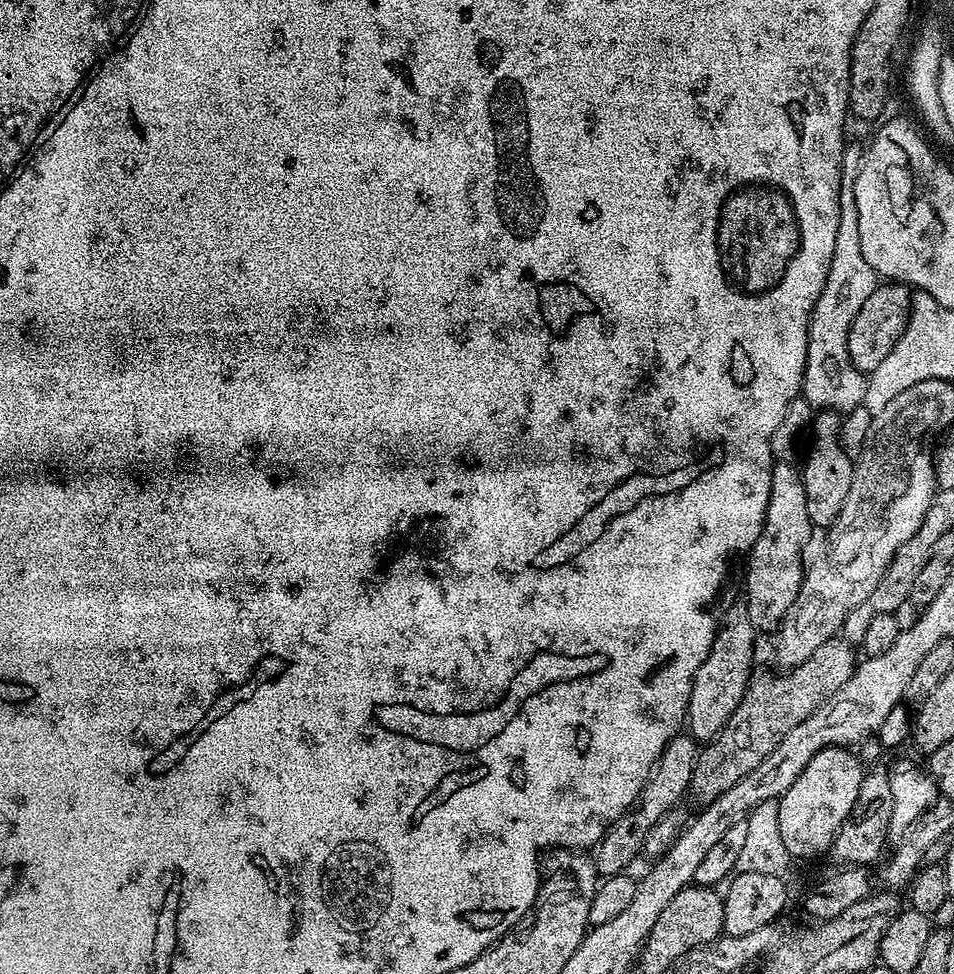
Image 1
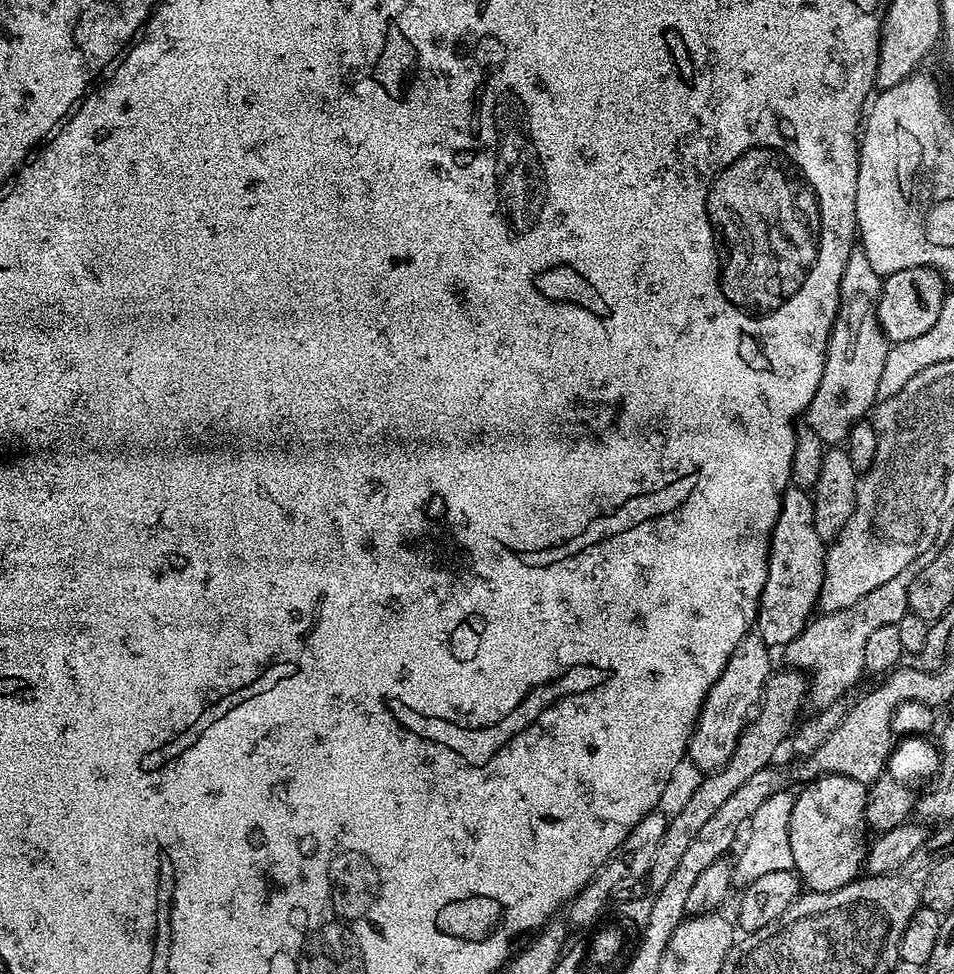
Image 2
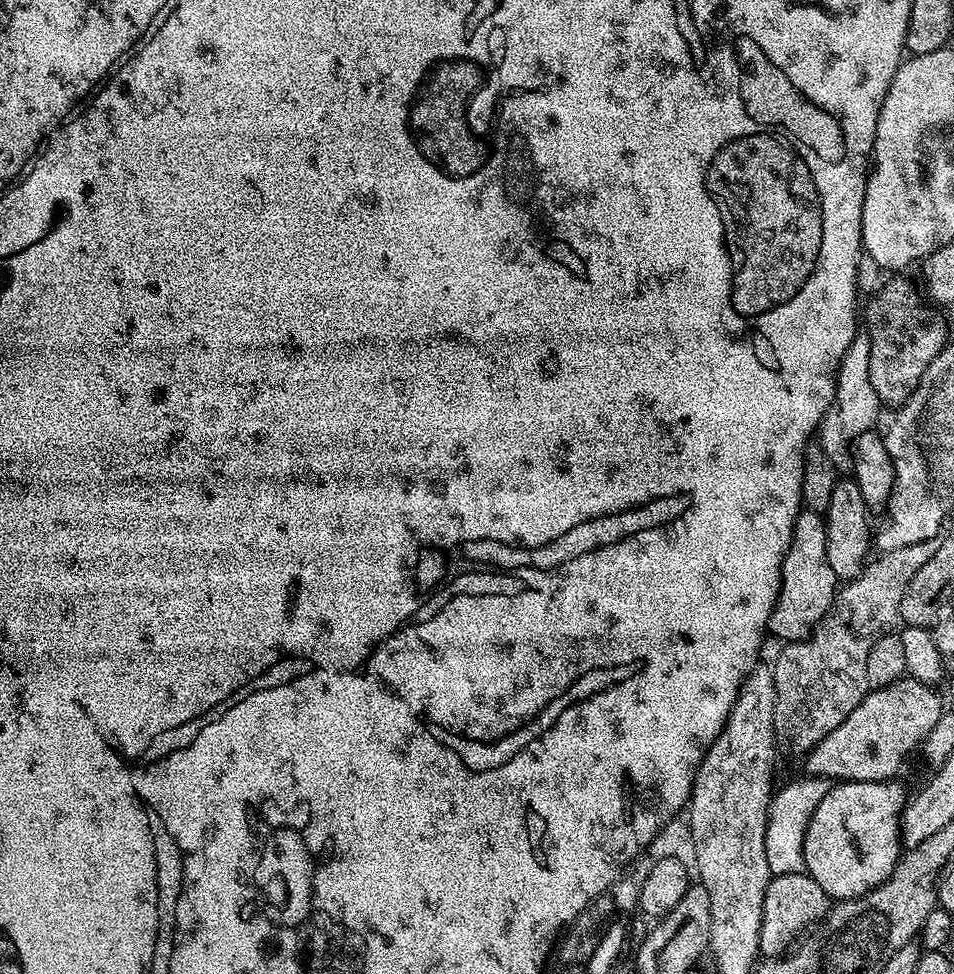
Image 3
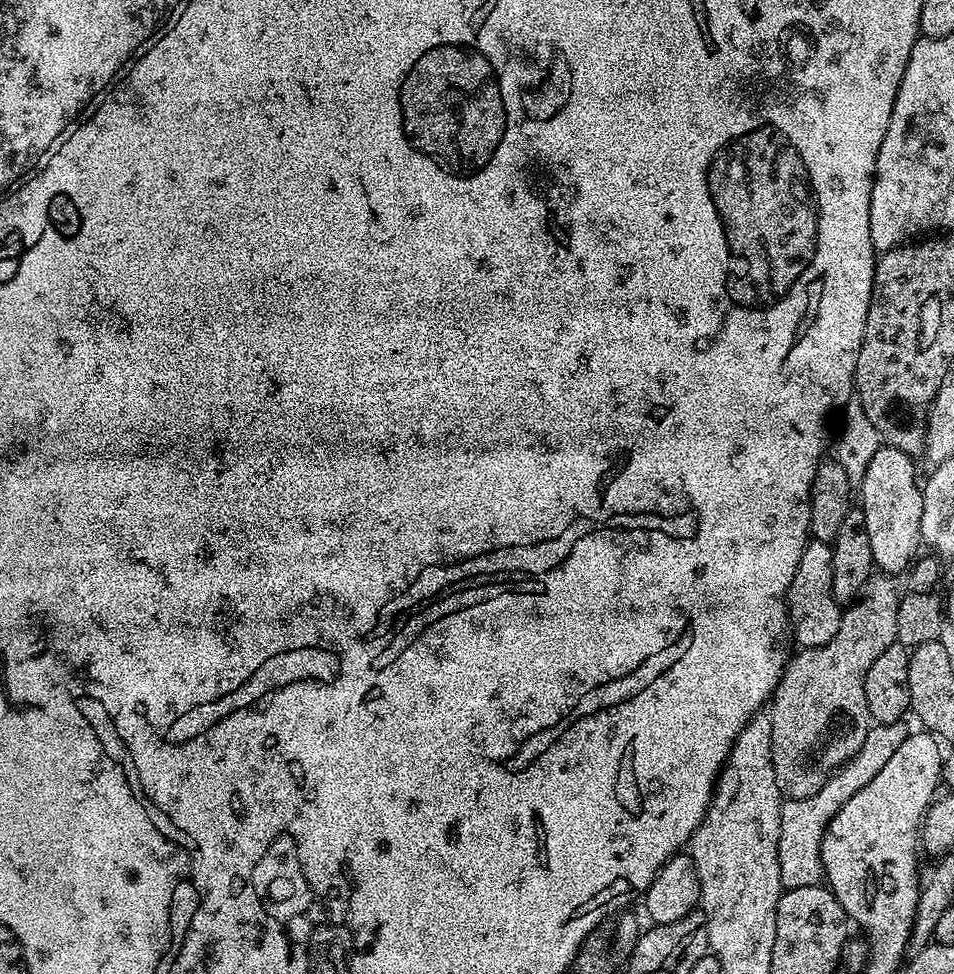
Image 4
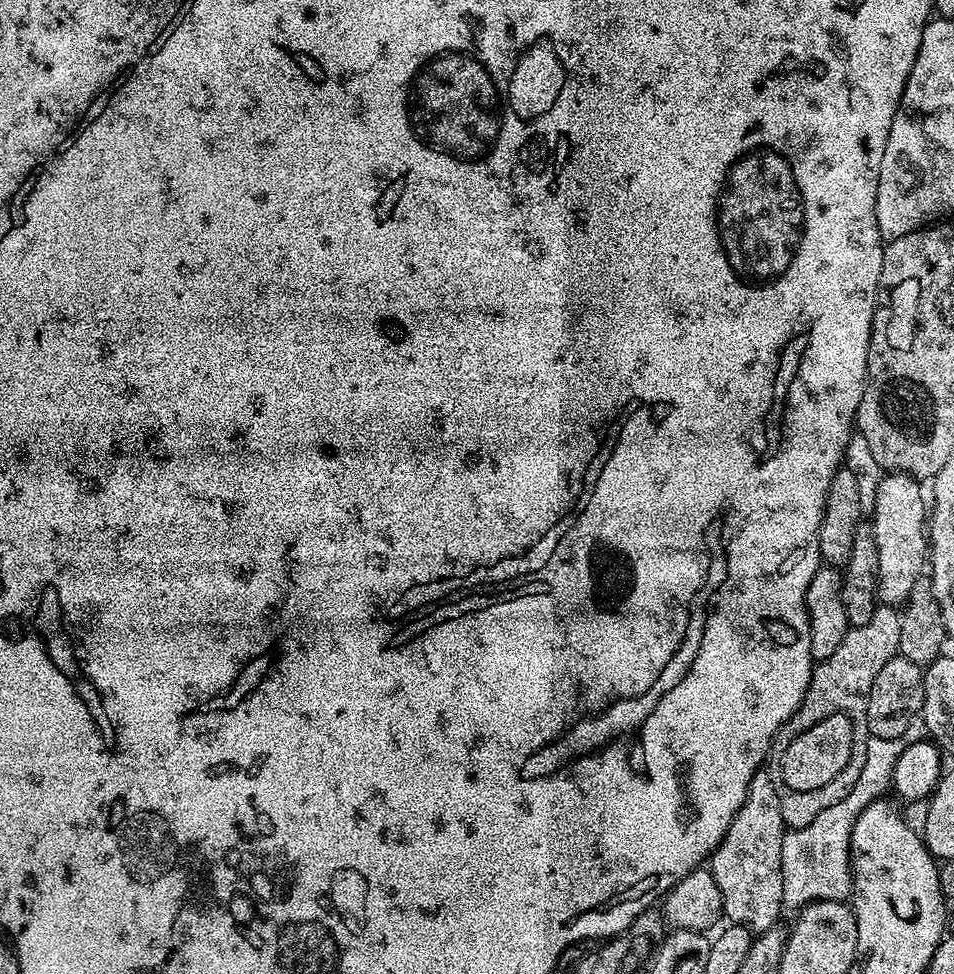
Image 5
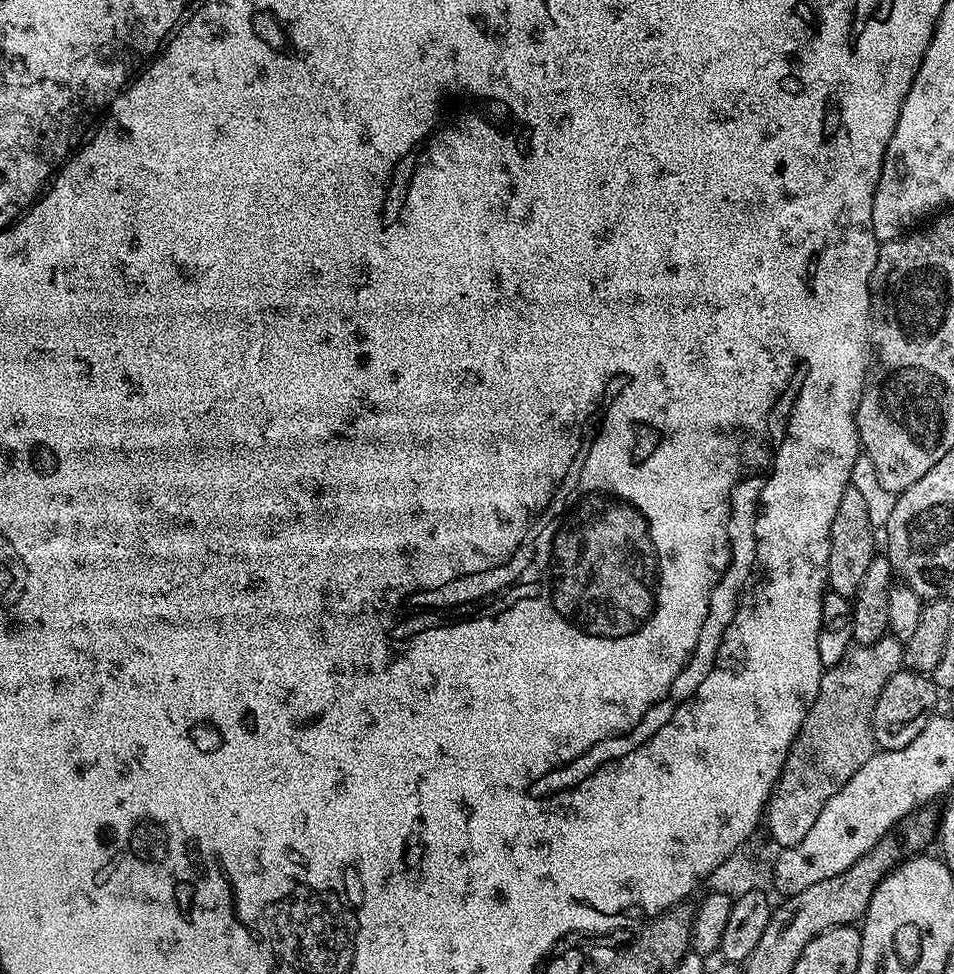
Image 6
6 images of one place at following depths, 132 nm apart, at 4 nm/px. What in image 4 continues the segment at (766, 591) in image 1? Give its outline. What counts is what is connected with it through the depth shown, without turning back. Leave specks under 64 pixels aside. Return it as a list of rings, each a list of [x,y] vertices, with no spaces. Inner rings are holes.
[[[809,539],[808,545],[802,550],[802,562],[798,562],[798,570],[794,572],[788,587],[787,598],[790,632],[800,648],[826,646],[826,642],[838,634],[842,605],[834,598],[833,582],[832,545]]]

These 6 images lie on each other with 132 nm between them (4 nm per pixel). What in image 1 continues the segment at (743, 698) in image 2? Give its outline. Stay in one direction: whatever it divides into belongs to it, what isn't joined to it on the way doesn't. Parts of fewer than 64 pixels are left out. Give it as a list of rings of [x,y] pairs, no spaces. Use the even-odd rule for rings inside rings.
[[[736,602],[736,605],[729,610],[724,625],[721,623],[717,627],[710,654],[706,662],[698,666],[692,683],[686,728],[693,740],[707,742],[714,739],[722,730],[722,726],[726,726],[730,714],[734,714],[738,702],[742,702],[742,694],[754,671],[752,655],[756,652],[756,639],[758,633],[746,615],[746,606],[743,602]]]

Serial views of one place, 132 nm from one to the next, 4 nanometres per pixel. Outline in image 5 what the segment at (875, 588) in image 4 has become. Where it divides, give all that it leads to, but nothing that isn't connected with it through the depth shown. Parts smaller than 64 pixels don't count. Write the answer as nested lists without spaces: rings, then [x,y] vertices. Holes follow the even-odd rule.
[[[878,606],[874,610],[874,618],[866,622],[866,626],[857,628],[849,627],[846,638],[842,638],[838,650],[830,654],[830,658],[819,661],[813,667],[810,686],[802,698],[796,713],[780,727],[776,739],[772,741],[771,758],[786,758],[786,744],[790,740],[796,740],[799,736],[807,736],[819,726],[823,720],[832,720],[837,716],[840,720],[848,720],[852,727],[850,731],[850,751],[848,757],[831,772],[829,777],[818,780],[818,786],[814,790],[792,790],[792,786],[774,784],[774,790],[778,790],[778,806],[782,806],[782,822],[785,829],[795,830],[802,826],[810,826],[822,810],[834,806],[834,802],[842,802],[846,794],[858,782],[862,774],[862,766],[866,766],[868,757],[868,699],[870,698],[870,686],[874,686],[874,678],[878,678],[878,670],[890,662],[900,651],[900,639],[902,638],[902,622],[900,612],[892,606]]]

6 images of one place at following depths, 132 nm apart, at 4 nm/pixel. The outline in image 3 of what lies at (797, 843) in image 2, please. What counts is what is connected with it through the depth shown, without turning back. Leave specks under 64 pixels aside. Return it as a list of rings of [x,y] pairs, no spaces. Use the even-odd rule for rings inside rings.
[[[846,780],[829,787],[826,798],[818,802],[818,810],[814,810],[814,818],[810,818],[804,839],[804,871],[818,882],[818,886],[822,886],[833,901],[865,896],[870,890],[885,884],[895,870],[902,855],[900,818],[906,805],[904,788],[896,783]]]

